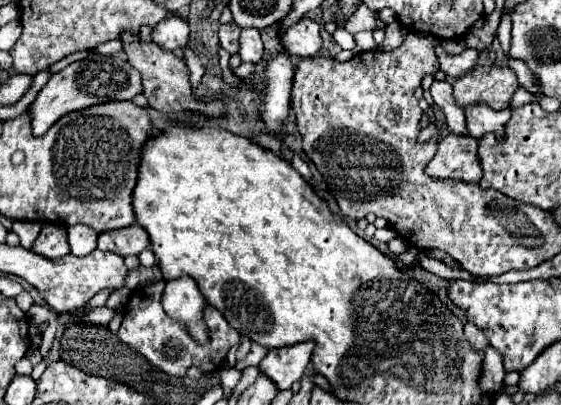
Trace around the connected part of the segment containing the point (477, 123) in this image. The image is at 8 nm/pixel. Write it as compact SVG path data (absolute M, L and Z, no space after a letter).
M471 104L465 108L467 116L467 130L471 136L481 138L487 132L493 132L497 136L503 136L505 124L511 116L509 110L493 110L487 104Z

